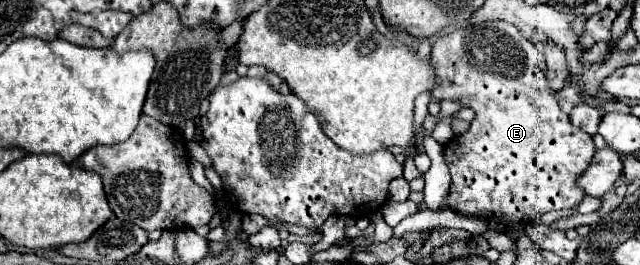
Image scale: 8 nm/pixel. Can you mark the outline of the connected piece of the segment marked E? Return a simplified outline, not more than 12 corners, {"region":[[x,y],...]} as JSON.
{"region":[[492,22],[432,40],[444,210],[508,230],[576,208],[592,136]]}

